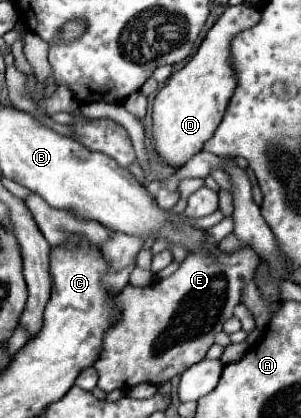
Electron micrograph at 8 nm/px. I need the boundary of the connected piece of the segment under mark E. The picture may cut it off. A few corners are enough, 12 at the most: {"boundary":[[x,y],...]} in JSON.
{"boundary":[[251,247],[187,255],[117,295],[97,387],[159,385],[205,359]]}

